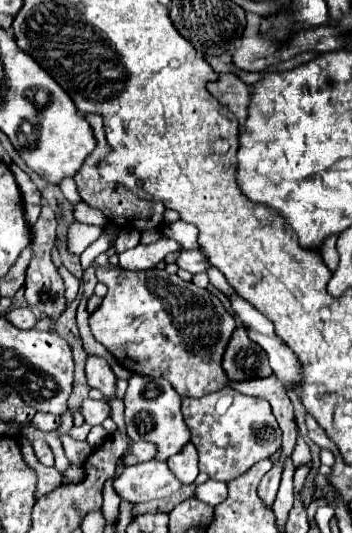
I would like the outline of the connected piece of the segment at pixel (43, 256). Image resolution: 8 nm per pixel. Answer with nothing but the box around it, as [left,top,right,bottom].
[25,200,67,320]

